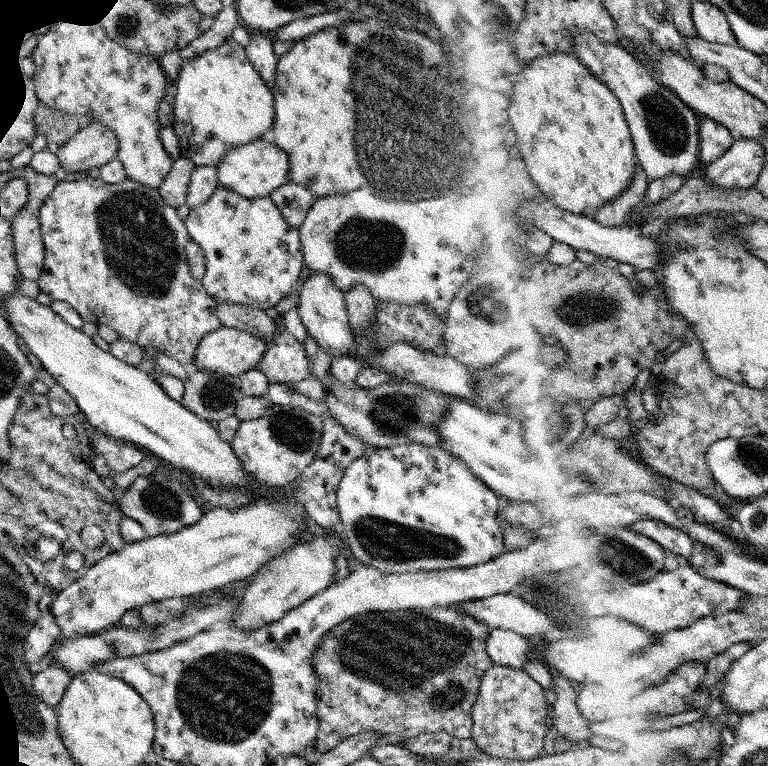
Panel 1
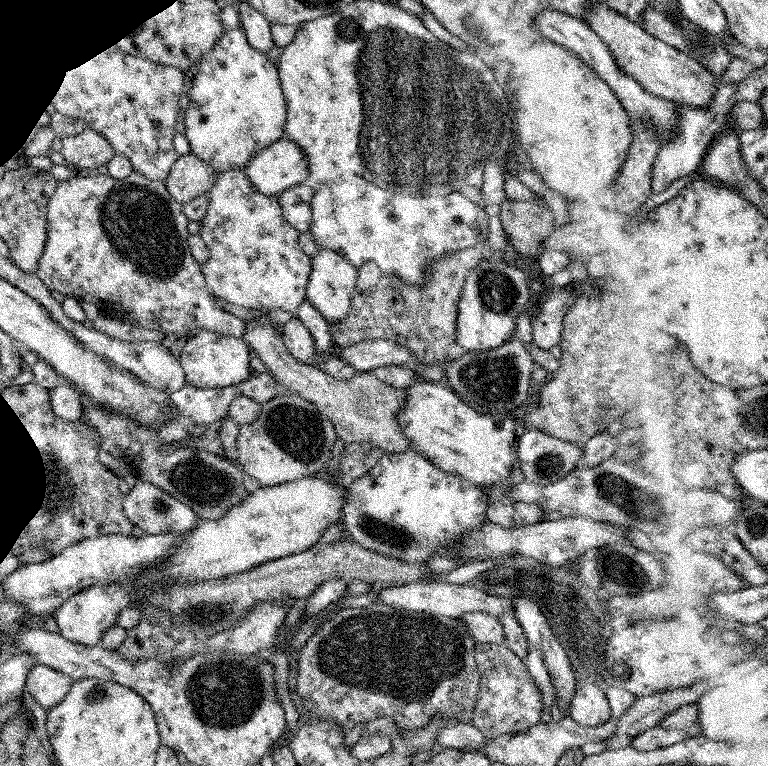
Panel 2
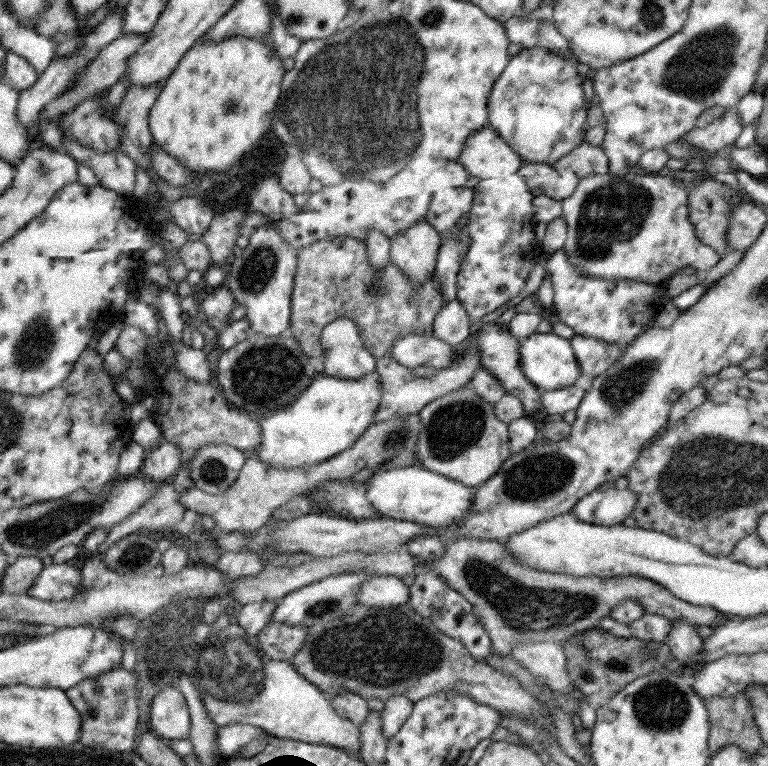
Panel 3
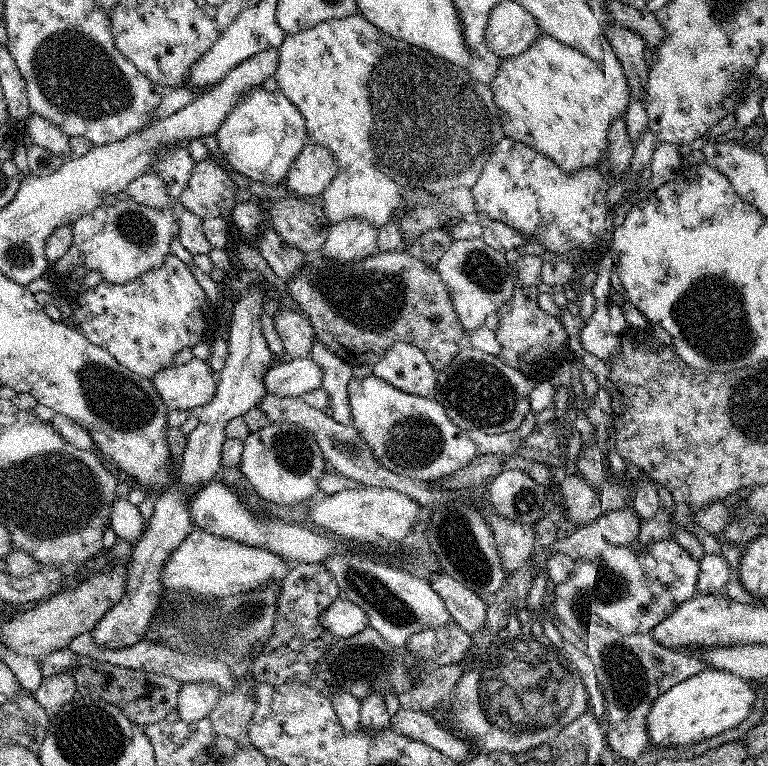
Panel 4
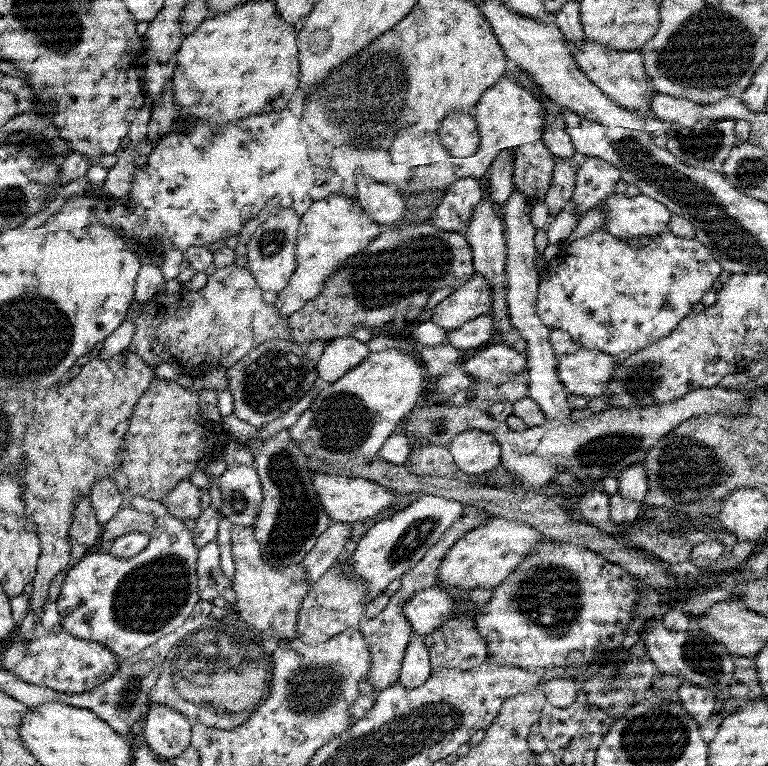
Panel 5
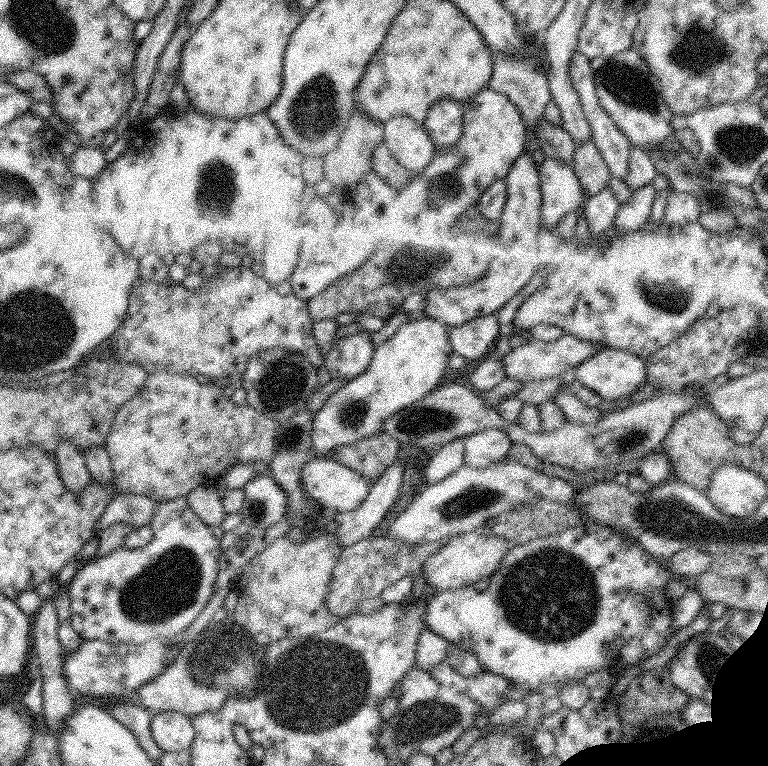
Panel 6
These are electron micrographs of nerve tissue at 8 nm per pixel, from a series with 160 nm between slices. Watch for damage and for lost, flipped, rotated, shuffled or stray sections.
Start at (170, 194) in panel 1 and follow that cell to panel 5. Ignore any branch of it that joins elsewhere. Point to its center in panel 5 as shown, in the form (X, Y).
(533, 165)

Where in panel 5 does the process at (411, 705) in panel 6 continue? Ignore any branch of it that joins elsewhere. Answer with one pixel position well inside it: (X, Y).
(408, 729)

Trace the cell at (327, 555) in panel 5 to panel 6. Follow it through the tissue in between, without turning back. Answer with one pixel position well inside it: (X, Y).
(353, 526)

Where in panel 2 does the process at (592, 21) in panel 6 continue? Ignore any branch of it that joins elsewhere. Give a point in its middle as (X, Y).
(170, 21)

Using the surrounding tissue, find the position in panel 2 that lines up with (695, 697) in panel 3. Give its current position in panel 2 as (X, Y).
(58, 703)

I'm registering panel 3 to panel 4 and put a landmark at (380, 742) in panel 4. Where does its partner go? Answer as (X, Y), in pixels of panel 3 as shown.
(370, 725)

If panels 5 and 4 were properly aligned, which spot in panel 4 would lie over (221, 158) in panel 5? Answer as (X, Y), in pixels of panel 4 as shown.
(565, 179)

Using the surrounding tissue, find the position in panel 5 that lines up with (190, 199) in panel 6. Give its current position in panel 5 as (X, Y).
(197, 193)

